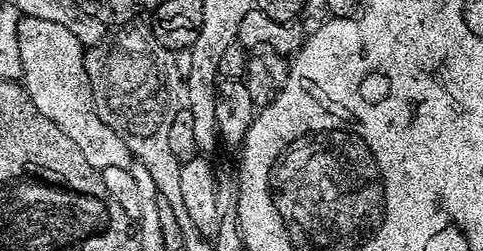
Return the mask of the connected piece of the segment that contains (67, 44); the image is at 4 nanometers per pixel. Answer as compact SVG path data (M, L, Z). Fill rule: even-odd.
M22 17L18 21L18 46L22 64L21 84L27 95L36 103L36 111L52 119L80 147L80 155L92 168L101 171L104 167L124 167L129 169L132 158L124 139L108 127L96 115L92 99L92 87L84 71L82 58L84 47L72 35L72 31L60 27L60 23L48 23L48 19Z

